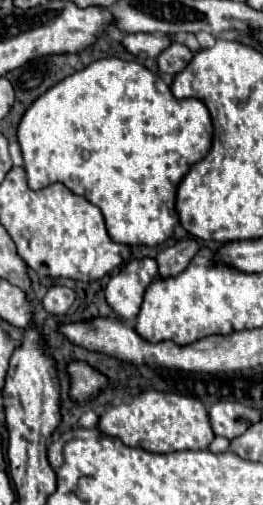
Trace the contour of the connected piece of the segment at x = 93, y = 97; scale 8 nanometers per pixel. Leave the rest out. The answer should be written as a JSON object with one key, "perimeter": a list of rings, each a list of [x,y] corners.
{"perimeter":[[[107,57],[93,61],[45,91],[25,111],[17,129],[29,187],[43,189],[49,183],[59,181],[75,195],[85,197],[101,209],[107,233],[115,243],[153,247],[167,241],[179,223],[179,215],[175,213],[177,187],[191,165],[209,153],[213,125],[203,101],[175,99],[165,83],[163,93],[157,85],[159,77],[147,67],[135,61]]]}

